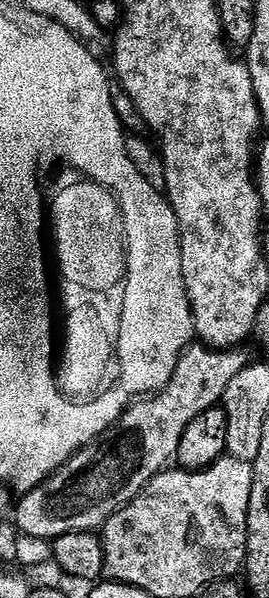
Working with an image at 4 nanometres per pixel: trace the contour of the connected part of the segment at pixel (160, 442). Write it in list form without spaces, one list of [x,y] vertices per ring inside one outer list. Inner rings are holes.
[[[200,342],[186,348],[166,388],[162,388],[152,398],[141,398],[130,404],[109,431],[91,441],[87,447],[79,449],[62,468],[48,476],[38,488],[24,493],[16,501],[17,532],[22,536],[34,536],[52,542],[63,534],[104,529],[105,523],[120,508],[132,502],[157,477],[157,473],[168,465],[165,464],[168,460],[172,461],[176,457],[183,430],[187,430],[187,426],[191,426],[191,422],[195,422],[199,414],[203,414],[209,408],[218,407],[224,401],[225,392],[231,386],[231,378],[235,378],[239,370],[251,363],[251,356],[241,351],[245,350],[240,347],[214,350]]]

